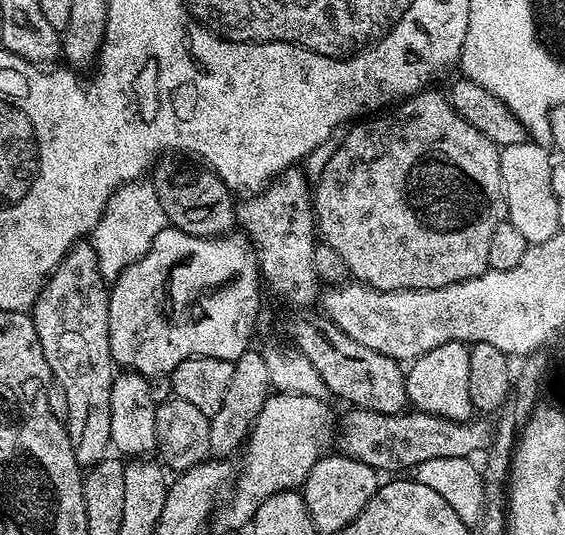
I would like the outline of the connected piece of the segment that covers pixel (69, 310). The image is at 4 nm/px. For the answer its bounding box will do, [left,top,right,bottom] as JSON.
[32,239,116,467]

